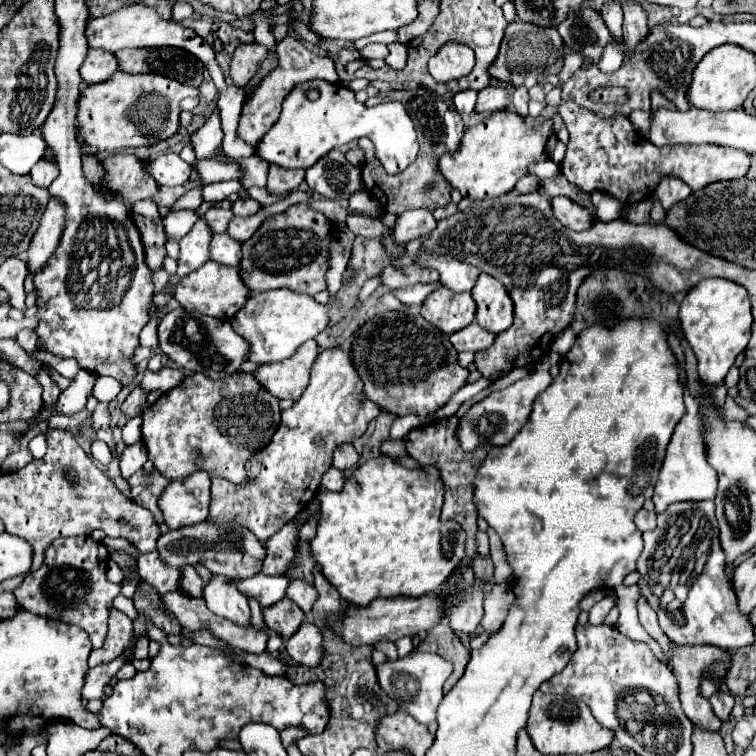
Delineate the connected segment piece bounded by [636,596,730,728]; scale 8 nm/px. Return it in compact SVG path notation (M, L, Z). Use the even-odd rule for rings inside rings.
M640 596L638 602L638 612L640 612L640 622L642 626L650 632L650 636L660 644L660 648L664 650L666 658L668 658L668 668L672 670L672 674L676 676L678 680L678 686L680 686L680 702L682 702L682 710L684 714L694 722L694 724L704 724L704 728L720 728L722 722L716 720L714 712L712 712L712 706L710 702L700 694L700 680L708 678L704 676L704 668L712 666L712 664L722 664L722 662L730 662L730 654L724 652L722 648L716 648L716 646L680 646L680 644L674 644L670 638L666 638L666 634L660 630L658 626L658 618L656 618L656 612L646 604L646 600Z

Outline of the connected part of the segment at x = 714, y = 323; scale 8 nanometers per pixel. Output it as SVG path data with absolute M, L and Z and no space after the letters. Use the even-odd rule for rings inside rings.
M704 278L684 296L678 318L682 332L696 354L700 380L704 384L720 384L750 340L754 318L748 290L724 278Z

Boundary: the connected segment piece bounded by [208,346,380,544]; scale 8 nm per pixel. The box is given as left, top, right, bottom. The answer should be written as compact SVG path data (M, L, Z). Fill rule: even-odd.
M324 348L312 366L308 388L294 408L282 412L280 428L276 430L276 436L272 436L272 442L248 462L248 482L240 486L224 478L212 478L208 518L216 522L240 520L240 524L246 524L262 544L284 524L294 520L294 516L316 496L322 474L332 466L334 448L360 438L370 420L380 414L380 406L364 396L362 386L350 348ZM316 436L322 436L322 444L316 444Z

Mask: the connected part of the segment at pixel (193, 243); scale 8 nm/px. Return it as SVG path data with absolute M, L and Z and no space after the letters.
M198 218L192 230L180 240L178 276L194 272L210 260L210 242L212 242L212 230L204 218Z

